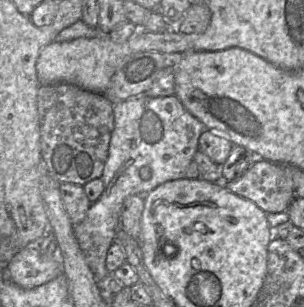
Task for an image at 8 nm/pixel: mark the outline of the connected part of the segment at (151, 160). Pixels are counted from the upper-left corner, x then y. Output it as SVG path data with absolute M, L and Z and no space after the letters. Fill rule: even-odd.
M142 94L114 102L113 112L114 129L101 176L104 183L103 193L90 205L82 222L74 226L74 234L98 284L109 274L105 267L106 255L110 245L116 239L120 212L125 199L130 195L144 196L164 182L185 178L187 166L199 149L199 137L205 129L204 124L194 117L174 94L166 97L151 97Z

